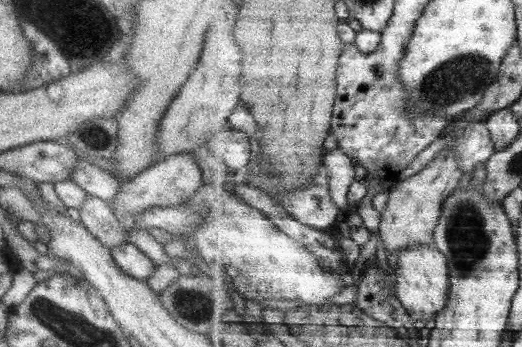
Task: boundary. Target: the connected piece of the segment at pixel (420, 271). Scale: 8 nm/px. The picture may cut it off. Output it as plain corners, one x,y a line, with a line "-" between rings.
434,243
408,246
395,254
395,257
398,259
398,267
395,269
398,299
415,320
428,322
436,319
448,305
452,288
448,258

